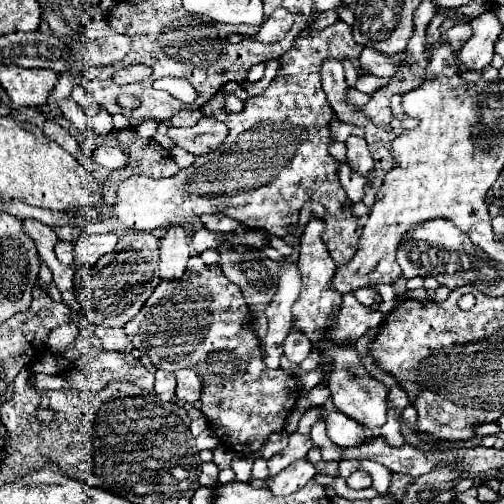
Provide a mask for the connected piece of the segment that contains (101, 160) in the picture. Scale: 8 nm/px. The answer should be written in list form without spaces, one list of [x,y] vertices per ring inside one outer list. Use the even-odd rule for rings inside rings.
[[[101,145],[97,147],[95,151],[95,163],[103,165],[105,169],[109,171],[115,171],[115,169],[123,169],[127,165],[127,157],[123,153],[121,147],[111,147],[111,145]]]

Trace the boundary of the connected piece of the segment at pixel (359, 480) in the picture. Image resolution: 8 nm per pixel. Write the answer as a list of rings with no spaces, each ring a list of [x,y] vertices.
[[[355,471],[349,479],[347,479],[347,485],[351,489],[367,489],[371,487],[371,475],[365,473],[365,471]]]

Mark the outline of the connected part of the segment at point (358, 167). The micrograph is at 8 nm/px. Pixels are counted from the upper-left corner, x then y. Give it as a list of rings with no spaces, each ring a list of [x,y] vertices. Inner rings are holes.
[[[349,137],[345,141],[347,145],[347,163],[357,175],[369,175],[375,167],[375,159],[369,151],[369,145],[363,137]]]

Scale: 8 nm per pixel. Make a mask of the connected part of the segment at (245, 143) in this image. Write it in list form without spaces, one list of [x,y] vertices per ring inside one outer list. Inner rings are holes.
[[[335,21],[325,31],[313,35],[307,29],[301,31],[295,45],[281,55],[277,77],[263,93],[249,97],[239,115],[227,113],[221,93],[200,109],[204,115],[215,115],[229,127],[229,139],[219,149],[197,157],[193,165],[167,179],[145,175],[123,179],[117,189],[117,203],[111,205],[111,217],[135,231],[155,231],[193,215],[227,215],[249,229],[283,237],[291,233],[291,225],[297,225],[303,203],[315,199],[327,209],[323,241],[331,257],[337,265],[349,261],[357,249],[361,225],[351,215],[353,203],[339,183],[337,161],[327,151],[331,141],[327,125],[333,109],[321,89],[319,67],[327,57],[349,57],[359,69],[357,57],[361,51],[363,47],[353,41],[349,25],[343,21]]]

